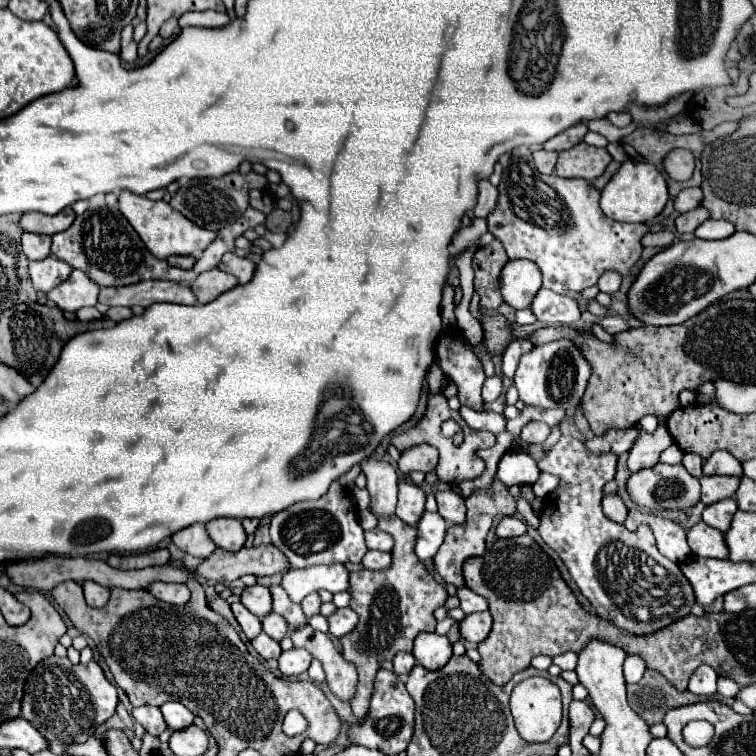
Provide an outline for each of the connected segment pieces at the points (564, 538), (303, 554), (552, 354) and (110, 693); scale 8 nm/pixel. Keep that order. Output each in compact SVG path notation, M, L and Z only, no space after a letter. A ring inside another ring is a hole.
M561 437L557 445L553 445L549 451L543 453L543 457L537 461L541 471L553 473L561 477L561 485L545 497L545 509L541 513L541 525L539 525L539 535L543 541L561 557L565 563L571 579L577 583L581 593L591 601L595 607L597 615L619 629L633 633L633 635L649 635L655 631L665 629L667 625L679 621L681 617L691 613L691 607L695 605L695 595L693 587L685 579L683 571L679 569L677 563L665 559L657 547L655 547L655 538L649 527L641 525L637 533L625 531L623 525L609 521L603 511L601 511L601 489L607 481L613 479L615 475L615 465L617 465L617 455L603 455L603 457L593 457L585 451L583 443L575 437ZM631 605L643 605L649 609L649 621L637 619L631 613Z
M333 481L329 491L317 501L295 503L289 509L275 513L271 519L271 543L279 547L291 567L311 567L319 563L361 563L367 553L367 545L363 539L363 529L357 519L357 507L347 491Z
M553 341L545 345L535 345L529 353L525 353L515 371L515 387L519 391L519 399L525 405L545 407L545 409L571 409L577 407L583 391L587 387L591 369L579 349L569 341Z
M53 655L31 671L25 683L21 715L49 741L59 739L71 745L85 743L95 729L115 713L117 703L117 689L107 681L99 663L89 661L87 665L71 665L69 659Z

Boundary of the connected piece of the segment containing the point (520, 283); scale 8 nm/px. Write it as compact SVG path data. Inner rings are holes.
M509 261L501 271L501 295L513 309L527 309L541 289L541 271L529 261Z

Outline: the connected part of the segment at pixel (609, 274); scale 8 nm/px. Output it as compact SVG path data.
M605 271L603 277L601 277L599 283L597 283L599 291L603 291L603 293L607 293L607 295L619 291L619 285L621 285L621 275L615 273L615 271Z

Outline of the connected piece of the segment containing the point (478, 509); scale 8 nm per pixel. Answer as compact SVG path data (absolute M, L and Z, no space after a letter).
M497 479L493 481L493 489L491 493L487 491L477 491L471 497L465 499L467 501L467 523L465 525L449 525L447 535L443 545L439 547L437 555L433 557L435 563L435 571L443 577L445 583L455 585L457 589L465 587L465 579L463 579L463 563L471 557L479 557L485 553L485 537L491 529L493 517L495 515L513 515L515 513L515 499L507 493L507 487L503 483L499 483Z

